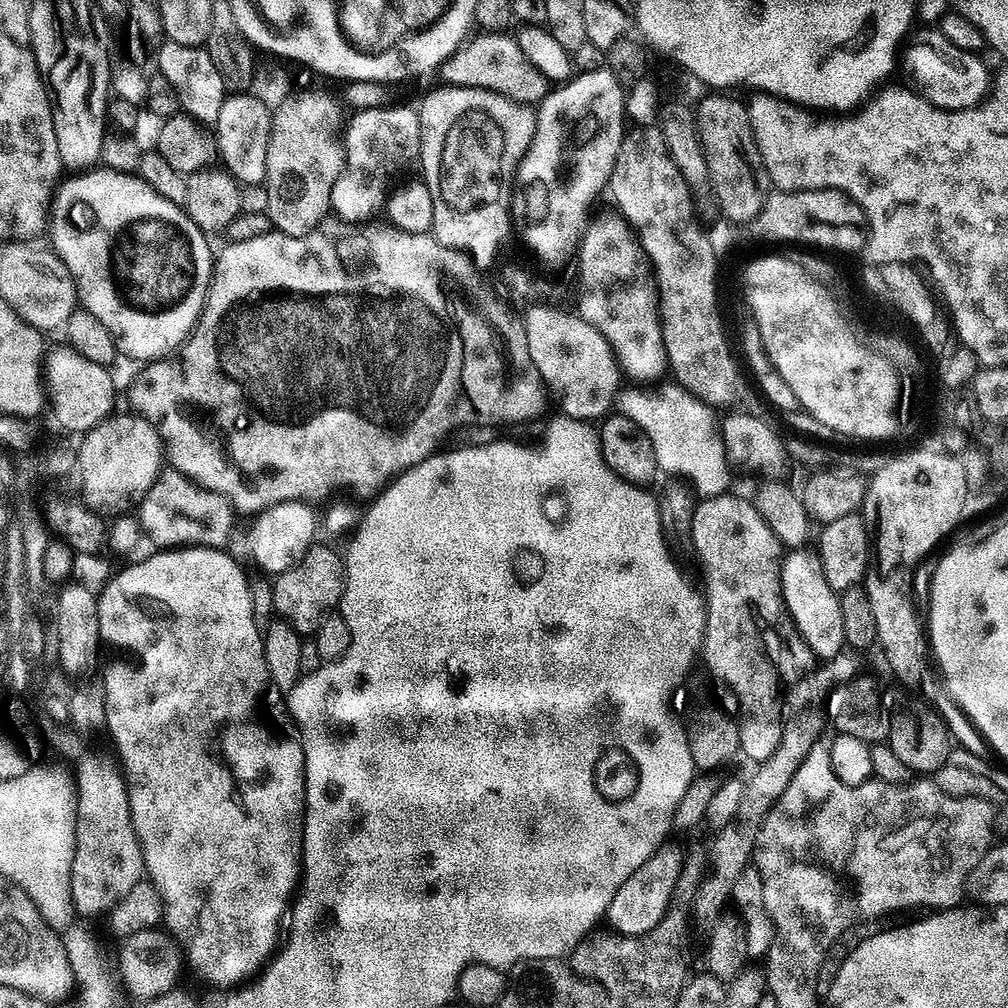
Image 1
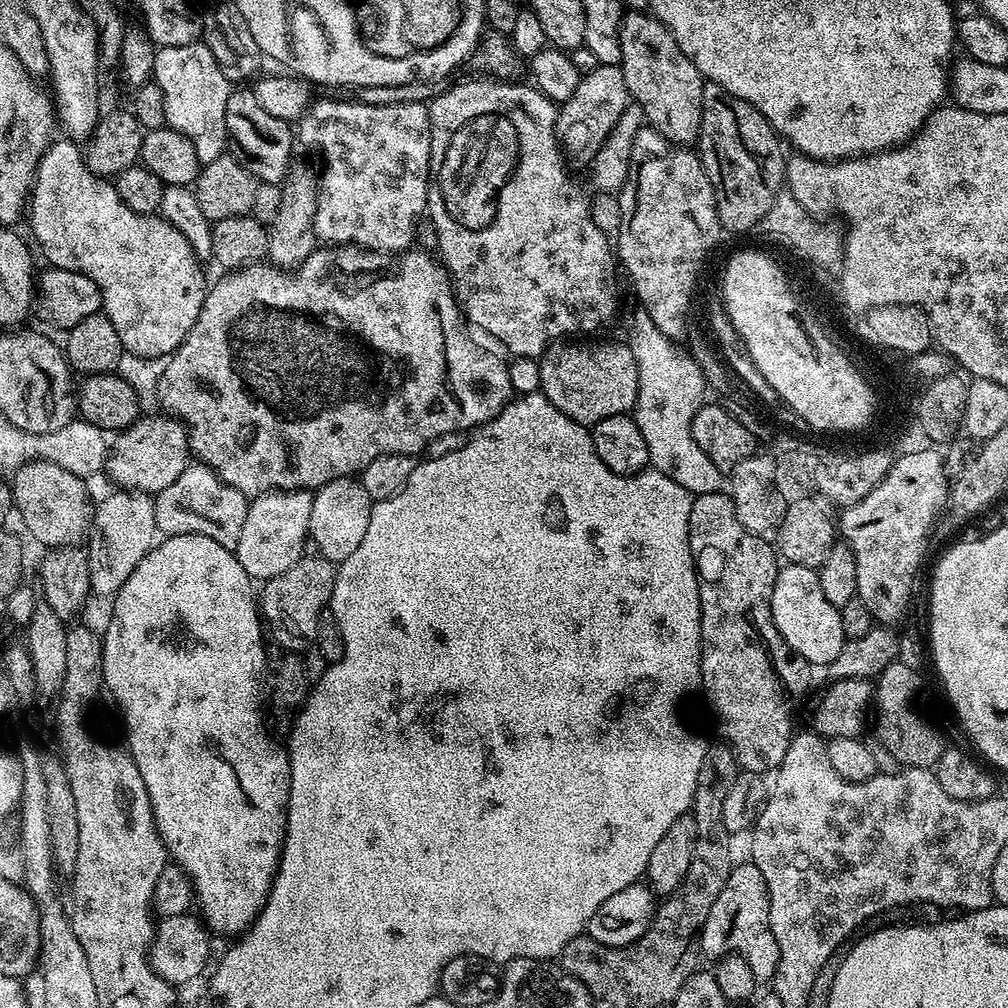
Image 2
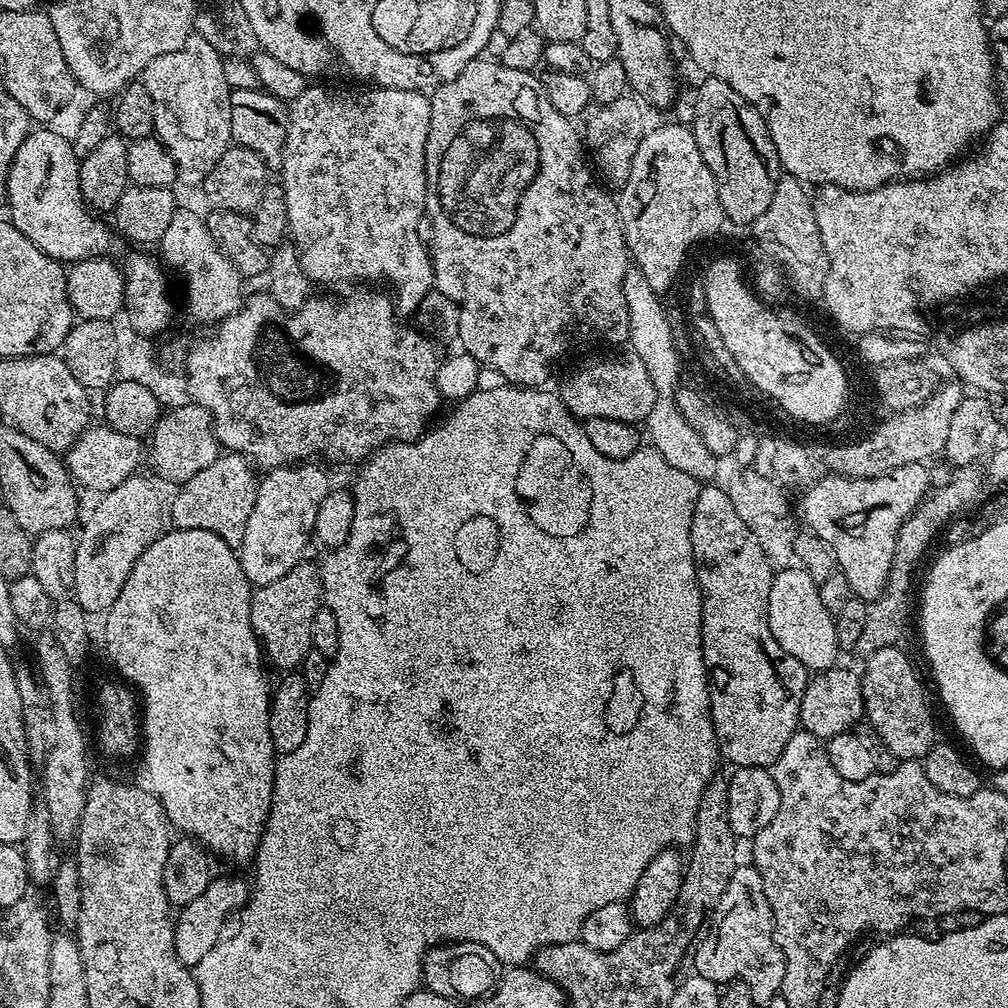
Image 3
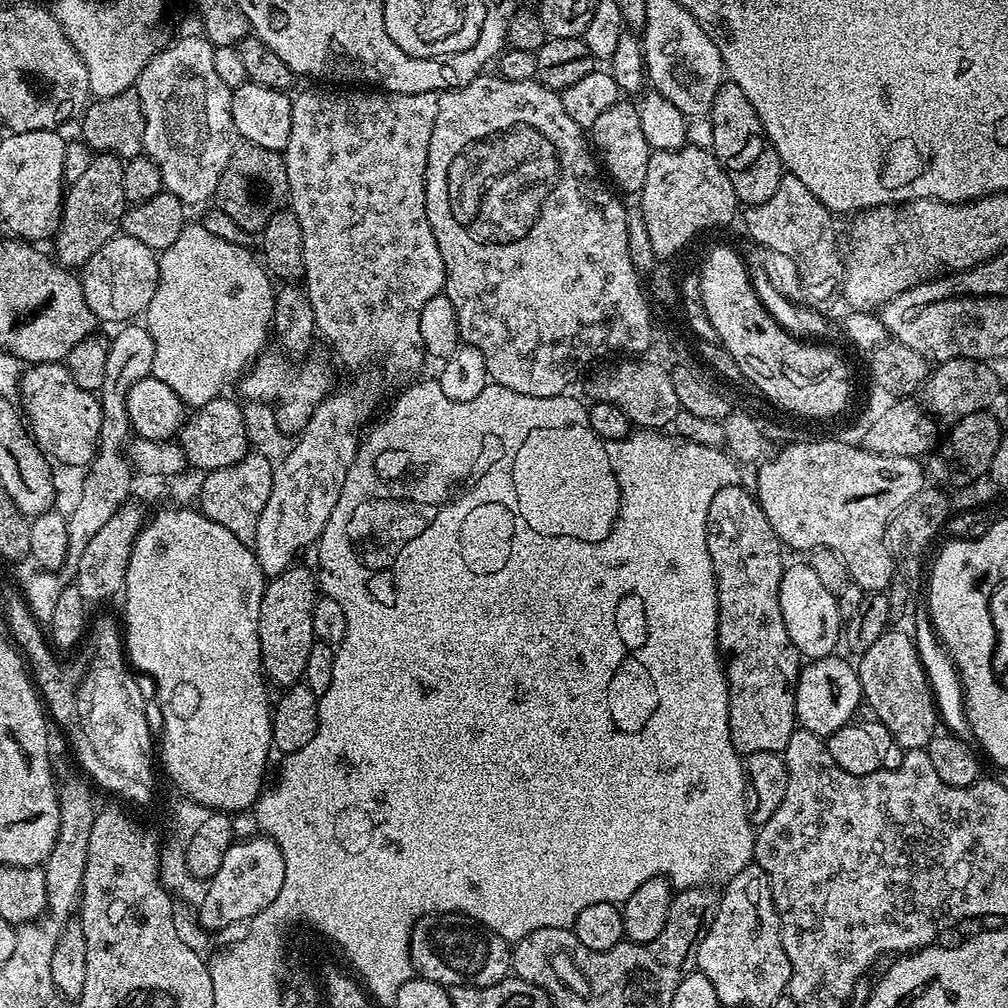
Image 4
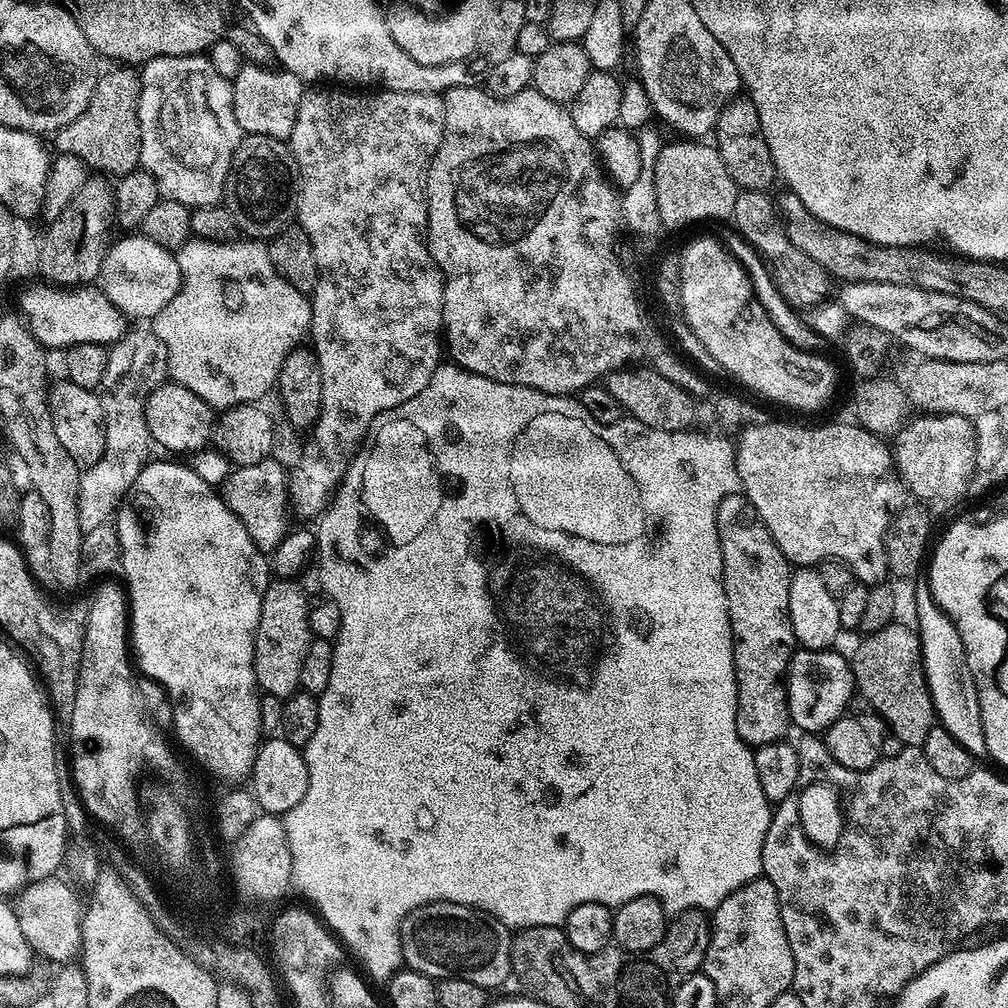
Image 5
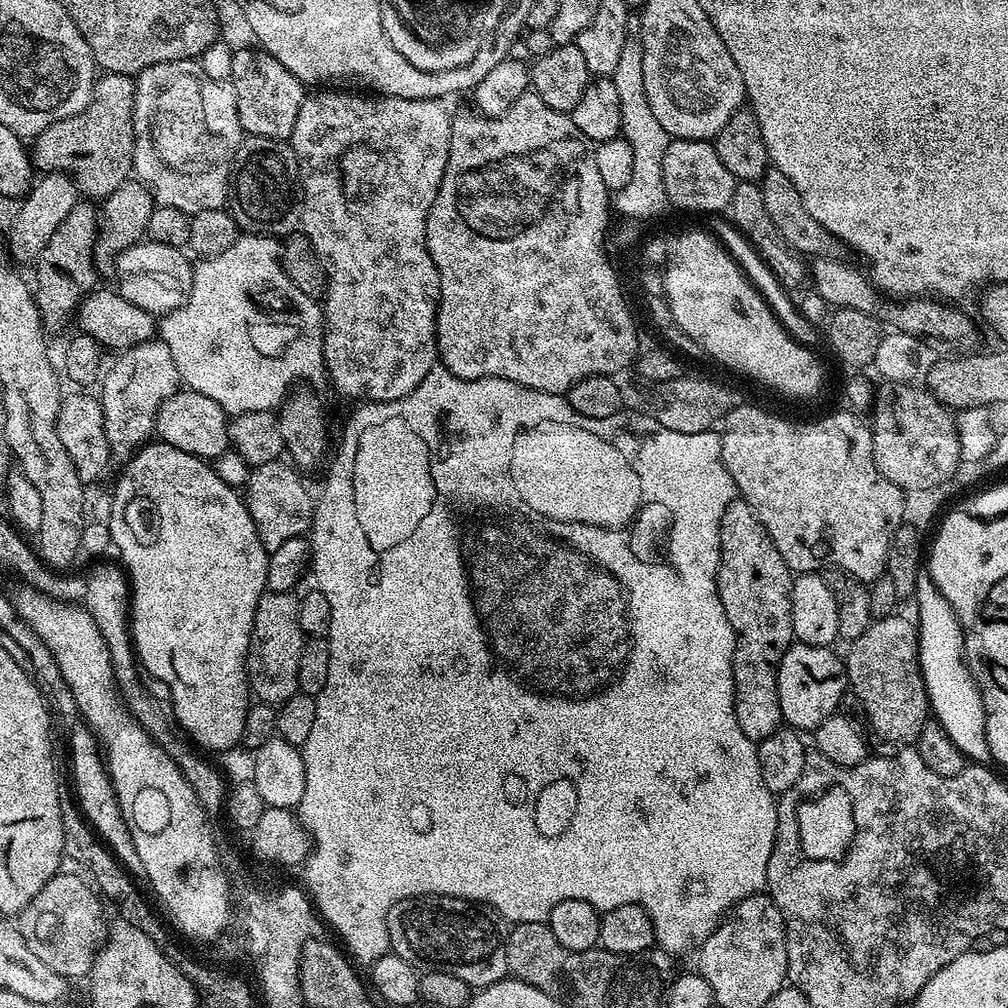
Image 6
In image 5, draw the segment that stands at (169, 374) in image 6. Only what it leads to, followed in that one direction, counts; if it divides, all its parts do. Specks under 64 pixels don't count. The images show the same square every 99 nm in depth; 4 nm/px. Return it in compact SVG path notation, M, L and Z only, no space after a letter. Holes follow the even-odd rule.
M140 326L137 332L125 331L124 335L107 349L106 370L98 387L102 402L102 418L106 446L98 462L87 465L80 473L80 489L76 503L76 521L83 533L95 527L107 525L115 517L124 496L134 486L138 474L149 463L148 447L154 441L146 426L146 402L148 395L158 385L169 379L166 346L155 332ZM145 328L145 329L144 329Z

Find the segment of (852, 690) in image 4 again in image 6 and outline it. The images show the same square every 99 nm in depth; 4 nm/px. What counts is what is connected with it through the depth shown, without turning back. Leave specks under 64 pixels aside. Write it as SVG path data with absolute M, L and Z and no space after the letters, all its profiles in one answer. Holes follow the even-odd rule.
M793 643L786 650L782 662L776 671L778 686L778 702L784 715L783 723L789 729L814 730L826 717L833 715L843 698L849 691L846 664L832 653L831 647L819 648L813 644Z

